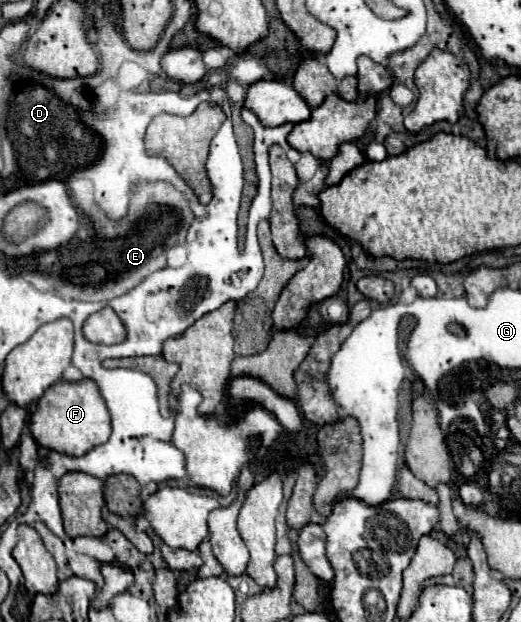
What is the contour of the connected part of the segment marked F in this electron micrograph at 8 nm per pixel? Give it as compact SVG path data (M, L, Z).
M83 379L81 383L59 381L45 389L43 397L35 403L29 415L29 429L33 439L47 449L81 457L93 447L105 443L111 435L111 417L105 407L105 401L99 393L99 387L91 379Z

